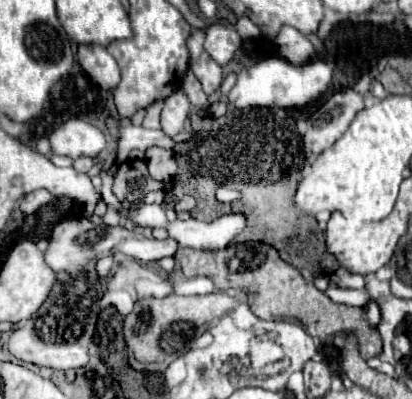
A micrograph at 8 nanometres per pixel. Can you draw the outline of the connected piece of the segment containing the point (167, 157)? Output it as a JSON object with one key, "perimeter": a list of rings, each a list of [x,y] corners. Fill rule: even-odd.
{"perimeter":[[[151,147],[145,151],[145,159],[147,159],[147,167],[149,167],[149,173],[153,175],[153,179],[169,181],[174,178],[177,163],[175,163],[173,151],[167,151],[161,147]]]}

